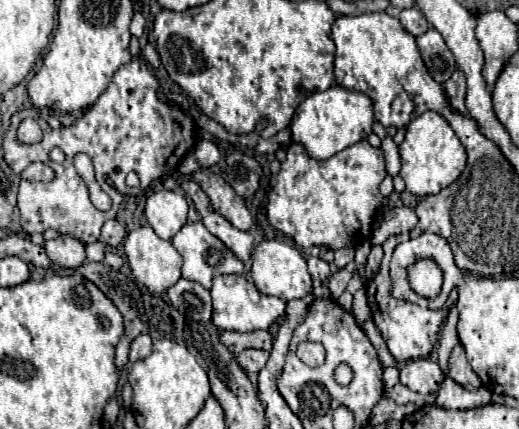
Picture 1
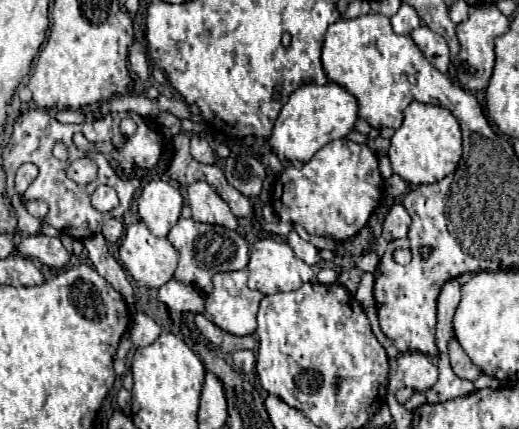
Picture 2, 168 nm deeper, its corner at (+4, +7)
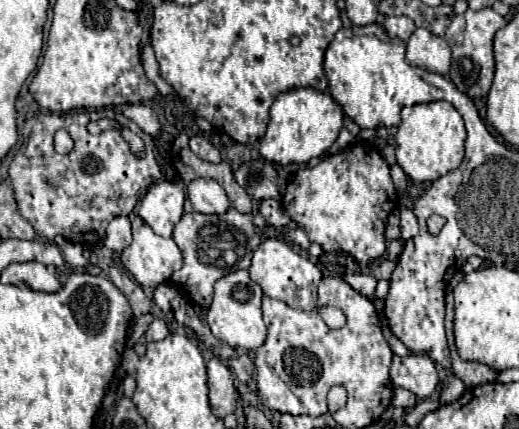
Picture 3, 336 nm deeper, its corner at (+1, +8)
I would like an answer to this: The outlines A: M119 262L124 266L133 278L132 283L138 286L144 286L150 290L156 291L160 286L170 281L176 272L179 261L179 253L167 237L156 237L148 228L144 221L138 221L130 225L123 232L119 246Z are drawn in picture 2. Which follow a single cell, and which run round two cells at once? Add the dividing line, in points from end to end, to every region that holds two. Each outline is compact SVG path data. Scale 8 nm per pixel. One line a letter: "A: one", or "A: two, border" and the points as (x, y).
A: one

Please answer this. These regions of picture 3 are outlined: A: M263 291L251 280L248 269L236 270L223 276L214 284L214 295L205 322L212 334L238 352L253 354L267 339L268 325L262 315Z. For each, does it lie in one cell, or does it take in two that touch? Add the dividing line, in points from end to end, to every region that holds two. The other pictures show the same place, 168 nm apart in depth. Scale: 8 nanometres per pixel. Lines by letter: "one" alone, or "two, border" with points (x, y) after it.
A: one

